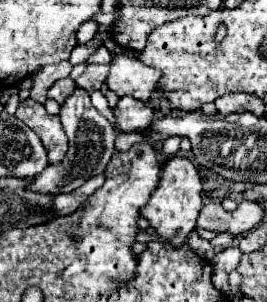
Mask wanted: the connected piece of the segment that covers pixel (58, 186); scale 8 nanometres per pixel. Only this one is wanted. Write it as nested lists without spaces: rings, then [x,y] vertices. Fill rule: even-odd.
[[[77,88],[61,106],[61,124],[65,128],[65,134],[69,138],[69,150],[67,156],[61,164],[49,164],[39,176],[31,180],[31,190],[33,192],[51,192],[51,196],[71,192],[79,188],[83,182],[87,182],[91,176],[103,174],[107,162],[111,160],[115,148],[113,140],[117,136],[115,128],[109,124],[105,116],[101,116],[95,106],[89,100],[89,94],[81,88]]]

